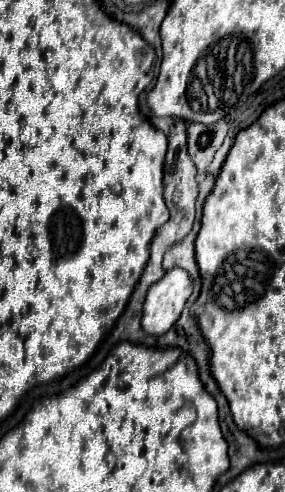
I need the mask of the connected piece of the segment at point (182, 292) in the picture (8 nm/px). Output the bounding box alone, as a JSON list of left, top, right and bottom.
[142,268,190,336]

